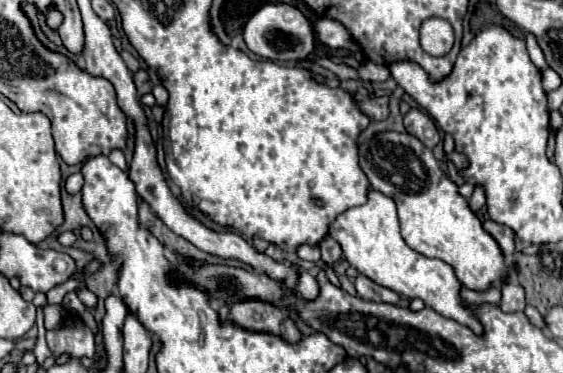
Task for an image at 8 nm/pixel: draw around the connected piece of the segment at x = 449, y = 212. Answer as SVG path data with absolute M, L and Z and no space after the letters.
M407 132L377 134L359 146L359 160L371 186L395 200L403 240L419 254L451 264L463 286L485 292L497 284L501 286L517 272L517 264L505 262L497 240L483 228L467 198L459 194L459 186L447 174L439 180L439 164L419 138Z

